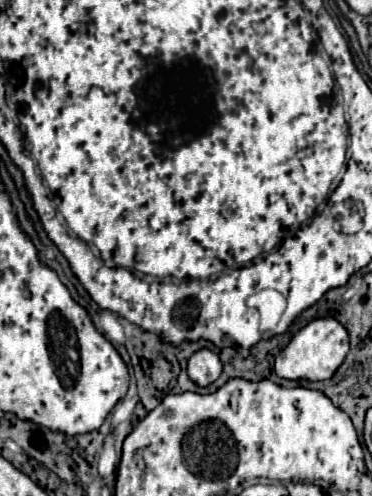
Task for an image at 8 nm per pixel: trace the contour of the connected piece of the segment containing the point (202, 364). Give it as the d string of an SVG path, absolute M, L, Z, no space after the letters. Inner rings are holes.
M201 348L197 350L191 358L189 358L189 366L187 366L189 378L199 384L199 386L209 386L211 382L215 382L221 374L221 360L215 352Z

